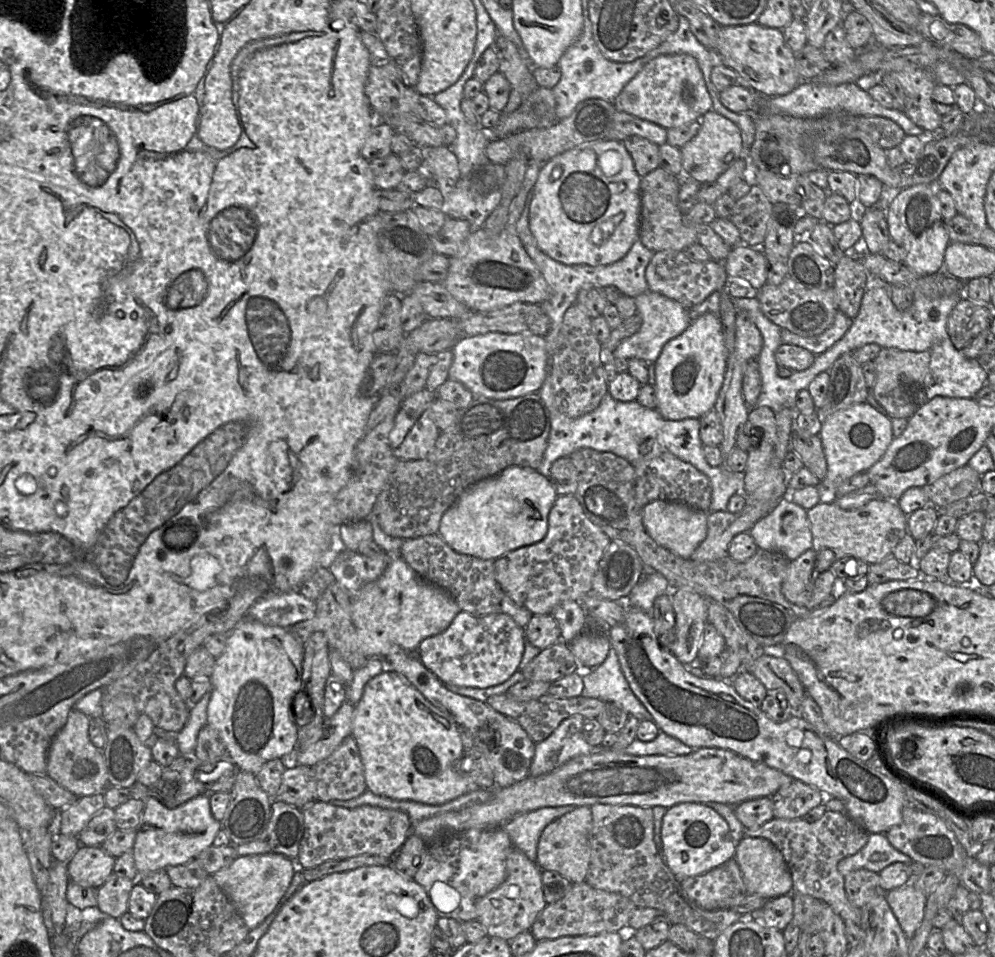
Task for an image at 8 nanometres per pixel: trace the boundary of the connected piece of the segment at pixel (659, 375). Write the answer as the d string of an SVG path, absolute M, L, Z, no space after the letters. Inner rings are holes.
M717 314L693 319L684 332L669 340L654 362L656 410L666 420L700 419L713 410L724 381L728 352Z

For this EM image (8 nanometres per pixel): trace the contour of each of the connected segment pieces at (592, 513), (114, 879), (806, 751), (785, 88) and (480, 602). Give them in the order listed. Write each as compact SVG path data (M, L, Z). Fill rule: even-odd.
M581 448L568 458L578 473L578 488L573 496L593 524L611 541L623 541L632 547L645 569L653 569L662 574L671 589L685 588L724 606L731 612L740 629L765 649L776 651L795 620L806 618L836 601L837 593L832 593L814 608L788 601L782 593L782 583L791 561L780 553L758 548L751 558L742 563L734 561L728 555L706 562L692 561L676 555L658 545L645 530L643 508L635 498L635 469L630 462L611 452L598 452L591 448Z
M112 873L109 879L97 888L97 908L116 919L128 911L128 901L135 881Z
M625 601L622 603L625 620L608 630L608 638L631 690L645 706L661 732L693 749L710 747L731 750L740 756L775 768L819 791L827 792L843 803L845 813L867 833L886 833L891 827L901 823L902 809L906 806L906 785L892 776L884 766L875 768L855 758L843 749L836 739L825 736L800 715L793 714L786 721L775 723L758 706L742 698L732 686L731 680L693 676L671 651L659 644L651 614L628 606Z
M757 22L722 27L716 61L734 70L741 84L766 98L785 95L801 82L795 54L786 45L783 30L764 27Z
M439 533L404 539L400 554L410 568L422 579L448 592L462 611L474 616L506 614L525 628L533 614L517 605L501 588L496 579L494 560L483 560L454 551Z

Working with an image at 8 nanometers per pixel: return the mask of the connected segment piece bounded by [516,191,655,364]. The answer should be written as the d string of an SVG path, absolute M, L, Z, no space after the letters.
M532 191L527 196L525 208L516 223L517 234L524 246L526 252L536 264L549 287L549 297L539 305L550 319L550 329L543 336L546 340L546 350L549 364L557 348L557 340L562 326L565 312L576 302L577 295L582 289L605 288L607 286L617 287L623 294L635 298L638 295L648 291L648 284L645 279L645 270L655 252L644 246L640 239L634 242L629 252L620 260L602 266L588 266L584 264L566 265L558 262L545 254L537 245L529 227L530 203L532 200Z

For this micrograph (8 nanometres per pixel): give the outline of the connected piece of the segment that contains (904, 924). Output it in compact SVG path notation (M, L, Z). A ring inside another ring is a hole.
M908 883L888 891L885 898L904 934L912 939L922 923L927 895Z

